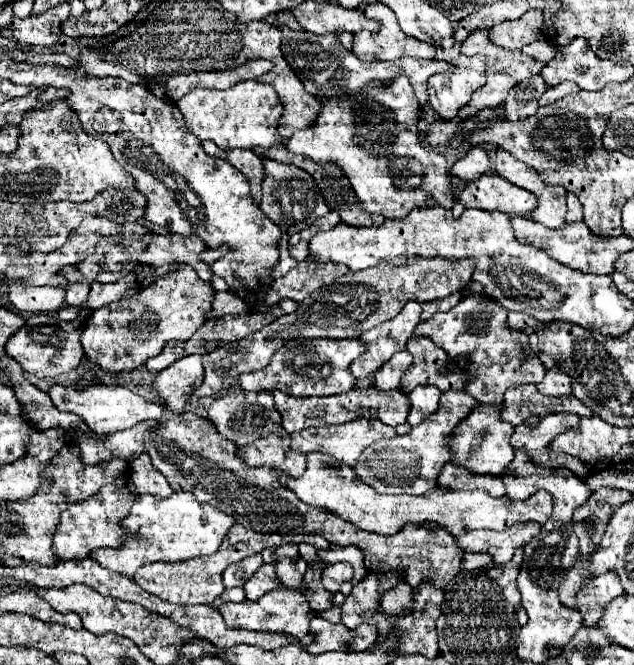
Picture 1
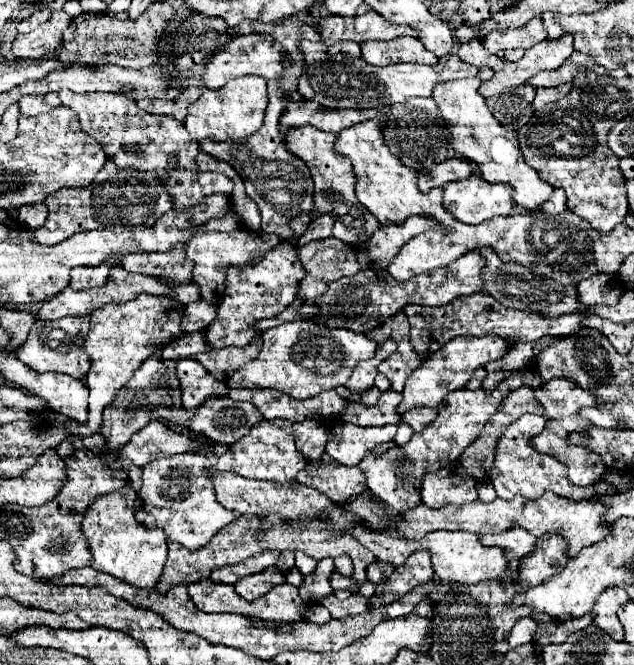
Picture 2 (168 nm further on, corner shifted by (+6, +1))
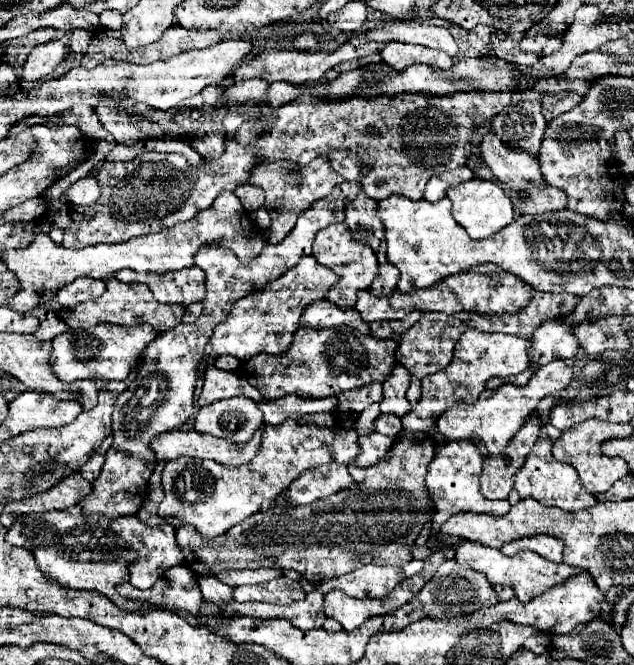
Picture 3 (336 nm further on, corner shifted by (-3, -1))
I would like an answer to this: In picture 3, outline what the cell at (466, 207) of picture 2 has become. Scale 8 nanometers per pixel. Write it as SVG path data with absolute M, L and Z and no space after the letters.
M474 177L466 183L454 185L446 191L446 197L452 201L454 219L468 231L468 235L472 239L490 237L490 235L498 233L502 227L510 225L514 219L514 205L512 205L510 197L506 195L506 191L498 183L488 181L488 179Z

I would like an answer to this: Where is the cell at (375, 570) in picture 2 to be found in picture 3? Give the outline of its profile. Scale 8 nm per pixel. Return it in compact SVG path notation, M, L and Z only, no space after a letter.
M364 565L352 573L334 577L332 581L316 583L320 593L328 593L334 589L344 591L350 597L364 599L364 597L384 597L392 587L404 581L404 573L398 567L380 567L380 565Z

